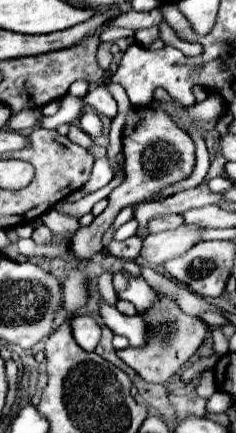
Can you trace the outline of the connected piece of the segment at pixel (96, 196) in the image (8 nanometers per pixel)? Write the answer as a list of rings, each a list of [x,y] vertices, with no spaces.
[[[116,174],[108,186],[104,186],[104,188],[88,194],[86,198],[82,198],[82,200],[78,200],[78,202],[60,202],[60,204],[56,204],[56,210],[60,210],[62,214],[68,214],[68,216],[76,216],[76,218],[78,218],[78,216],[84,216],[84,214],[88,214],[88,212],[92,210],[92,206],[94,206],[98,200],[106,198],[106,196],[110,194],[110,190],[116,188],[116,186],[122,182],[122,178],[124,178],[124,174]]]

